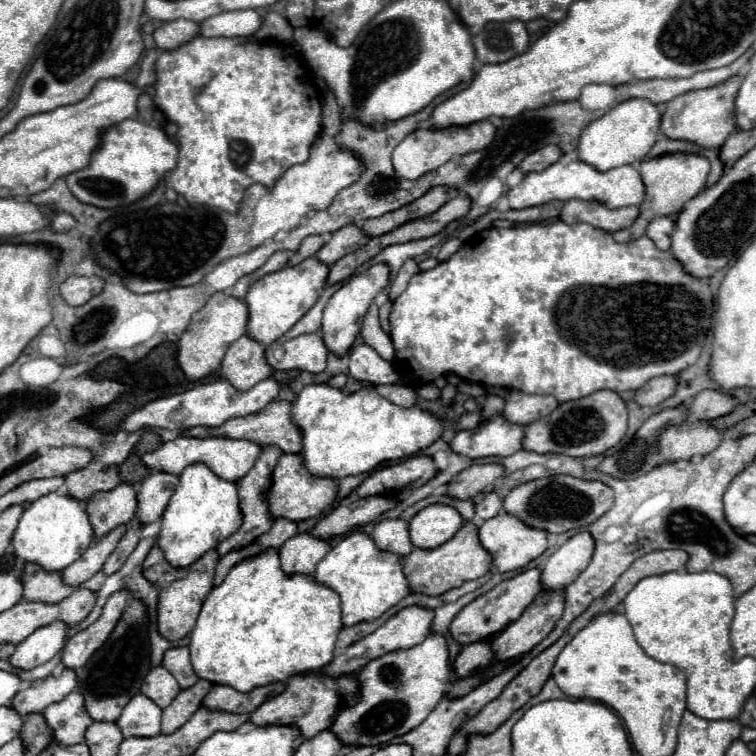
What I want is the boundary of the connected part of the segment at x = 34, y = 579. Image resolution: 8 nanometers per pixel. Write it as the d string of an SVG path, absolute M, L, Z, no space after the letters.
M25 564L23 572L23 598L29 602L45 602L55 604L63 598L67 598L75 588L69 588L61 580L61 572L45 572L43 568L37 568L37 564Z

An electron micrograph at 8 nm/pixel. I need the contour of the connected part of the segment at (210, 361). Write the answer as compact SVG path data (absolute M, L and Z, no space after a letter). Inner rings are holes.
M287 250L275 252L261 268L257 268L255 272L243 276L235 286L231 286L231 288L229 288L229 294L231 294L231 296L225 294L225 292L217 292L217 294L213 294L213 296L209 298L209 302L207 302L199 312L193 314L193 322L189 324L189 328L183 332L183 336L181 336L181 340L179 340L179 356L177 356L181 370L185 372L185 376L187 376L189 380L199 380L199 378L203 378L203 376L209 376L209 374L213 374L213 372L221 366L227 348L229 348L237 338L241 338L241 336L247 332L249 308L247 308L247 302L241 300L241 298L245 298L249 286L251 286L253 282L257 282L261 276L285 268L287 262L289 262L289 256L291 256L291 252L287 252Z

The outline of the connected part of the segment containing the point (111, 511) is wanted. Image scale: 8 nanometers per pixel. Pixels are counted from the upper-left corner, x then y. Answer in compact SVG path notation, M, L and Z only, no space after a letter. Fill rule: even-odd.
M121 482L109 492L95 492L87 502L89 520L93 524L95 536L101 538L119 524L133 520L137 512L137 492L133 484Z

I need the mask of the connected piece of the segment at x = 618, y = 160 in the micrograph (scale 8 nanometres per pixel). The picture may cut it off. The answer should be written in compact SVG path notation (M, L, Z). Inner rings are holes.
M629 98L613 106L607 114L593 120L579 138L579 160L591 164L599 172L607 172L611 168L633 164L635 160L643 160L651 150L659 136L661 126L661 108L645 98Z

